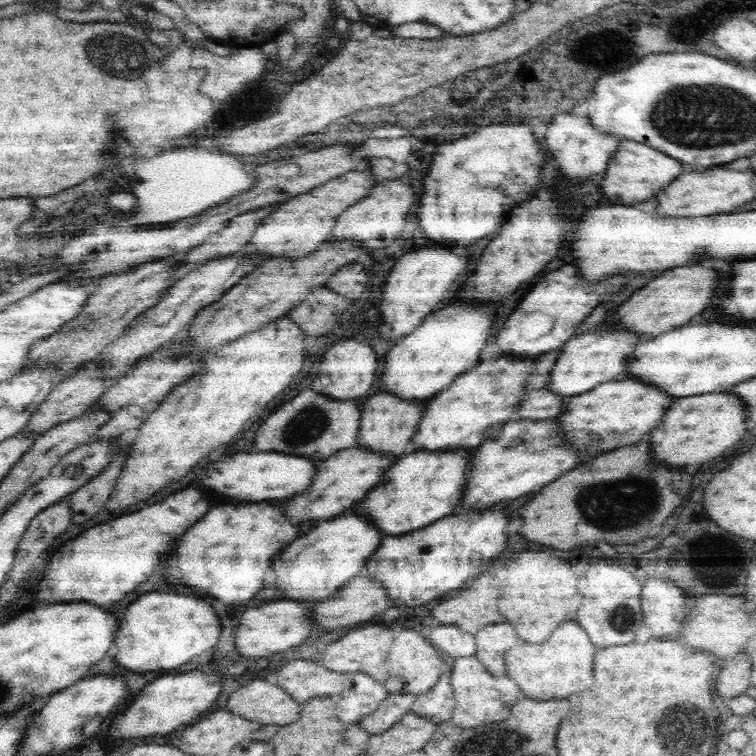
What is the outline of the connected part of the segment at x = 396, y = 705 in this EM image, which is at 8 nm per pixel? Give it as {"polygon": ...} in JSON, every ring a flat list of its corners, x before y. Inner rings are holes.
{"polygon":[[388,693,380,706,358,722,371,735,380,734,396,724,406,713,410,713,417,695]]}

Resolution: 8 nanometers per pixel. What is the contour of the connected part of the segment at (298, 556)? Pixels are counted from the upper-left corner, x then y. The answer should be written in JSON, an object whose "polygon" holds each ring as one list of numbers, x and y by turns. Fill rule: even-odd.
{"polygon":[[355,511,342,513,342,516,328,522,320,522,312,532,300,536,280,556,276,556,276,562,272,564,278,576,276,586,286,598,294,600,328,598,350,578,356,578,365,571,366,561,378,550,383,536,369,518]]}

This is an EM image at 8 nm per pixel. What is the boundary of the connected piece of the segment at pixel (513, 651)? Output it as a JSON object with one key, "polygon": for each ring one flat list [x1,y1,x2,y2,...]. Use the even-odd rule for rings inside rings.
{"polygon":[[564,622,554,630,554,634,544,644,514,646,508,650,504,660,508,676,514,678,524,696,554,700,582,692,594,684,594,674,592,674,594,654,596,648,590,642,586,630,576,622]]}

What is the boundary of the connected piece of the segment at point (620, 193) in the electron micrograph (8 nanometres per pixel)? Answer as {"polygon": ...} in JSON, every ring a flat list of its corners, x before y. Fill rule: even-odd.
{"polygon":[[628,139,620,140,618,150,610,161,601,190,612,204,634,206,640,202,646,202,654,198,660,190,664,190,666,184,670,184,682,174,682,164,674,160,672,156,644,143,640,144,640,142,632,142]]}

